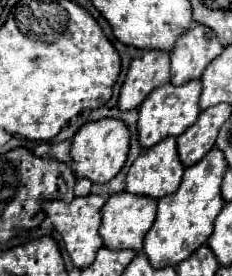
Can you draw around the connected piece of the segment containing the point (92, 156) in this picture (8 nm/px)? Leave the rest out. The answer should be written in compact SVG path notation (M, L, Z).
M101 118L85 122L71 144L71 158L75 162L75 174L79 178L89 178L91 182L109 182L125 164L129 152L129 126L119 118Z

